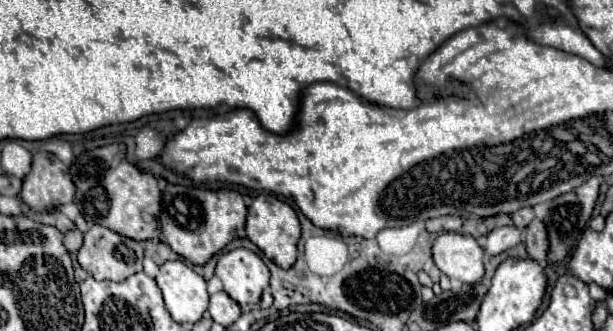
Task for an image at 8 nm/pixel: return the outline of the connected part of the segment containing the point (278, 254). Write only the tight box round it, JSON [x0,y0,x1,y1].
[247,195,301,269]

